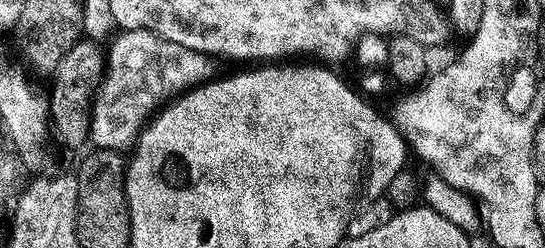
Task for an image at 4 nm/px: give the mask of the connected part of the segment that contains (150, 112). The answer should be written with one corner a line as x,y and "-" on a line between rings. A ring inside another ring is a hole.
126,29
112,38
99,96
91,111
91,141
99,149
132,150
147,122
168,102
214,80
214,58
171,43
146,29

